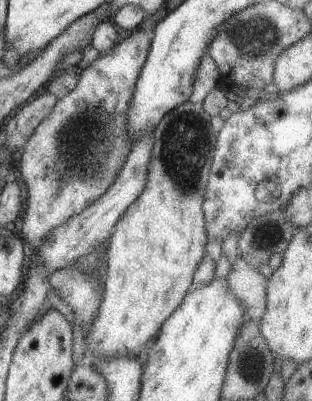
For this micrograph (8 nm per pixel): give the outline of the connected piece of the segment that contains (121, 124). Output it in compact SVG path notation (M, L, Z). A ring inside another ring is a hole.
M139 27L127 38L121 40L109 52L86 66L79 74L75 88L53 105L49 116L39 123L25 142L16 158L16 166L27 188L27 203L18 234L20 238L36 246L50 235L50 230L66 220L107 190L130 151L130 135L126 132L126 110L129 106L135 81L145 62L151 36Z

